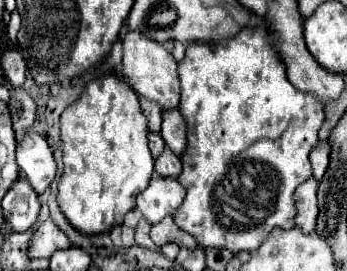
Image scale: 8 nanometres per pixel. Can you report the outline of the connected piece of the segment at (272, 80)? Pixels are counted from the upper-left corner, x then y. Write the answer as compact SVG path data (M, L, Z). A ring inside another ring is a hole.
M245 27L243 31L239 31L237 35L221 41L221 43L189 43L187 45L187 53L183 57L183 61L179 61L177 73L179 73L179 81L181 81L181 103L179 103L179 113L183 115L185 123L187 123L187 149L185 155L181 157L183 161L183 173L179 175L179 183L185 187L187 195L183 199L183 203L179 205L179 211L175 213L175 223L191 233L199 245L203 249L207 247L221 247L221 249L229 249L233 253L239 251L255 251L259 247L259 243L263 243L263 239L275 229L291 229L293 227L293 217L295 217L295 201L293 201L293 193L295 189L305 183L311 177L311 165L309 165L309 153L313 147L317 147L319 143L319 127L323 123L323 105L315 101L315 97L311 95L303 95L301 91L297 91L289 79L287 79L287 67L279 57L279 51L275 51L275 43L271 41L271 33L267 27Z

